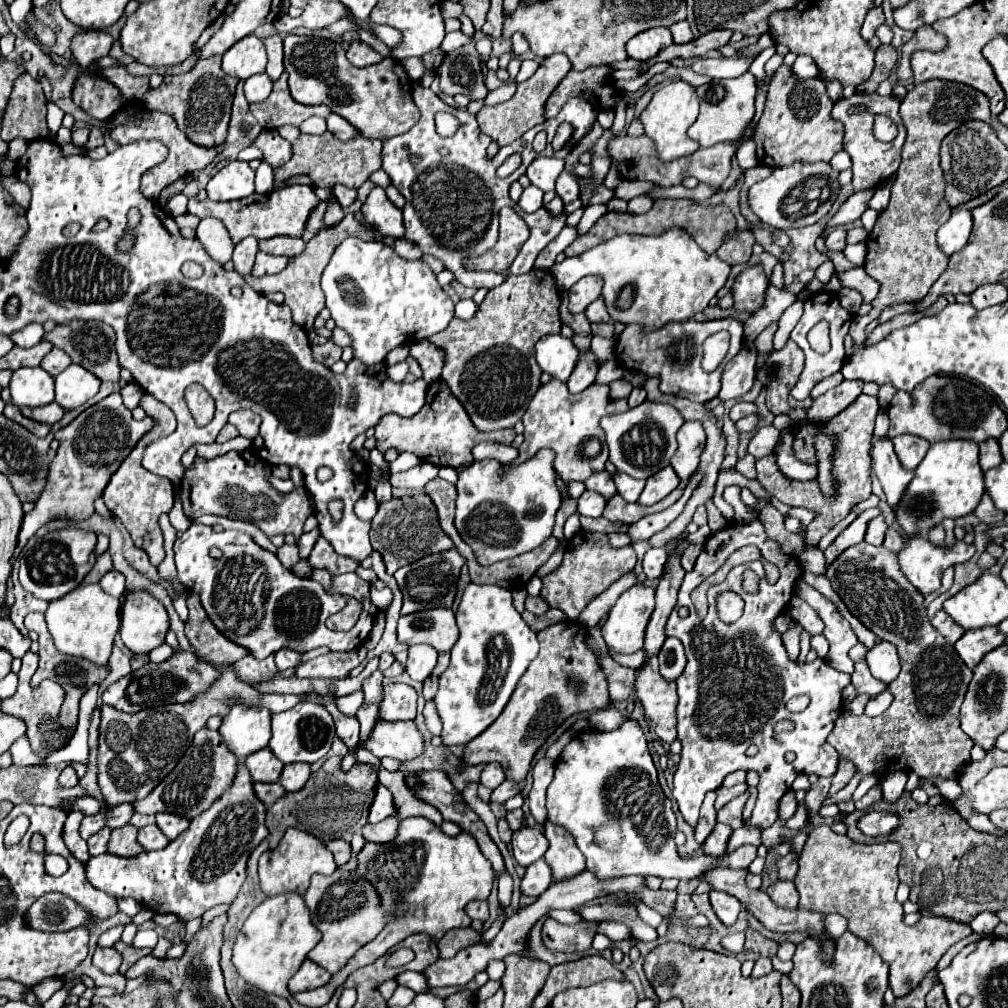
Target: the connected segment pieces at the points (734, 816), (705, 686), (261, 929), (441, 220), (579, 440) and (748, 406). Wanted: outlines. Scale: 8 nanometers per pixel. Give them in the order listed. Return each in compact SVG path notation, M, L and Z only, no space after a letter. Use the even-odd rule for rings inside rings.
M746 791L742 793L740 797L736 797L736 799L732 799L730 803L726 803L726 805L718 811L718 821L720 821L720 823L726 823L726 825L730 825L730 827L734 827L734 829L742 827L742 825L744 825L744 821L742 821L742 809L744 809L748 797L750 797L750 793Z
M752 521L752 523L728 523L728 527L720 529L718 533L710 535L696 565L694 571L686 573L682 587L680 587L680 595L678 595L678 603L676 609L672 611L668 623L666 623L666 635L668 637L676 637L682 641L684 649L686 649L686 669L684 673L676 679L676 691L678 691L678 741L682 743L682 753L680 753L680 765L674 773L674 789L672 795L678 801L680 813L684 815L686 823L694 829L698 823L698 811L700 811L700 803L704 799L704 795L708 791L714 791L716 787L720 787L720 781L730 775L732 771L738 769L756 769L760 773L760 785L758 785L758 801L752 813L752 819L748 821L748 825L756 825L762 831L768 829L776 819L778 819L778 801L780 797L790 791L794 779L804 773L804 775L818 775L818 777L830 777L836 773L838 767L838 753L832 745L826 743L826 737L830 733L830 729L834 727L834 721L838 719L838 715L842 713L842 701L840 701L840 693L842 689L850 683L850 675L836 671L834 667L830 667L824 659L816 659L812 663L798 663L798 661L790 661L788 653L784 653L784 645L780 639L780 633L774 627L774 619L784 611L784 607L788 607L792 595L794 595L794 583L798 583L802 575L802 567L800 561L792 555L782 553L780 545L776 541L772 541L764 527L760 525L760 521ZM744 545L756 545L760 549L760 559L746 563L746 565L738 565L732 567L732 571L728 573L728 577L710 587L708 589L708 613L704 619L698 617L698 613L694 611L694 605L690 601L690 591L696 589L702 579L708 579L712 573L716 573L724 561L730 557L730 553L734 553L736 549L744 547ZM764 563L774 563L780 569L780 579L776 585L770 585L766 581L766 571L764 571ZM746 569L752 569L758 577L760 577L760 593L758 595L748 595L742 591L742 573ZM722 591L734 591L744 599L744 613L738 621L734 623L724 623L720 621L718 613L716 613L716 597ZM678 607L688 607L690 615L686 619L678 617ZM794 695L808 695L812 701L810 705L802 711L802 713L790 713L786 709L786 701ZM782 719L790 719L794 723L794 731L780 731L776 735L774 725ZM750 747L756 747L754 755L746 755Z
M292 891L292 893L268 897L246 919L238 935L238 941L234 945L232 963L236 965L244 981L256 985L266 993L290 997L286 985L290 977L298 971L302 961L306 959L308 951L314 949L318 941L320 941L320 931L312 925L310 911L304 905L302 895Z
M416 81L412 87L412 99L414 99L414 105L420 109L420 121L408 133L382 141L382 169L388 173L392 185L406 197L406 205L404 205L406 235L404 235L404 239L416 243L422 249L422 253L430 253L430 255L438 257L446 265L446 269L454 273L456 281L460 281L462 285L476 287L476 289L484 287L490 291L490 289L498 287L504 281L504 277L498 273L492 273L492 271L488 271L488 273L466 271L462 267L462 259L470 257L474 253L482 255L488 249L492 249L492 245L498 239L498 209L508 205L514 211L518 211L518 215L526 221L526 225L530 229L530 237L522 245L510 271L514 275L516 273L530 273L534 269L534 261L536 261L538 253L562 231L564 221L566 221L566 213L562 213L560 217L550 215L546 209L538 209L536 213L524 213L518 207L518 203L514 203L510 199L508 189L514 181L518 180L520 175L526 173L528 165L538 157L538 153L532 149L532 141L538 131L546 131L546 135L548 135L548 145L542 151L542 155L565 159L576 145L572 142L580 141L590 131L590 127L596 119L594 107L588 101L584 101L582 97L568 99L557 117L546 119L546 123L532 127L520 139L506 145L506 157L496 155L496 157L488 159L486 147L490 145L490 137L484 137L480 133L478 123L476 123L476 115L472 115L468 109L456 109L456 107L446 105L432 89L422 87L420 81ZM436 111L448 111L448 113L456 115L462 123L462 133L456 133L450 139L440 137L434 127L434 113ZM564 121L570 123L574 133L571 143L556 152L550 143L552 143L552 137L554 137L558 125ZM518 151L522 155L522 165L510 177L504 177L504 179L496 177L496 169L510 155L514 155ZM410 157L420 157L420 161L416 165L412 165Z
M552 379L550 383L544 383L536 395L532 397L522 423L524 423L524 443L520 445L520 455L514 461L514 465L524 463L532 455L536 455L540 449L550 447L556 451L556 471L566 487L570 481L584 481L592 473L602 471L604 463L608 461L608 447L604 441L604 431L598 425L602 415L610 413L622 413L628 411L626 399L612 399L608 393L608 385L590 385L586 391L572 395L566 387L566 383Z
M738 401L738 403L730 409L730 413L728 413L728 417L730 417L734 423L736 423L738 419L746 417L746 415L758 415L758 409L756 409L754 403L742 403L742 401Z

